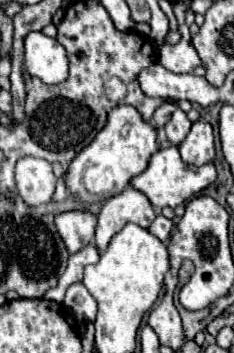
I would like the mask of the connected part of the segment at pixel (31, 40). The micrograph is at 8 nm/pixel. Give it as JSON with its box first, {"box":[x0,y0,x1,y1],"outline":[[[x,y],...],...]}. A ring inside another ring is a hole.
{"box":[24,31,68,85],"outline":[[[36,31],[24,39],[26,73],[38,77],[46,85],[62,83],[68,77],[68,55],[66,49],[52,37]]]}

